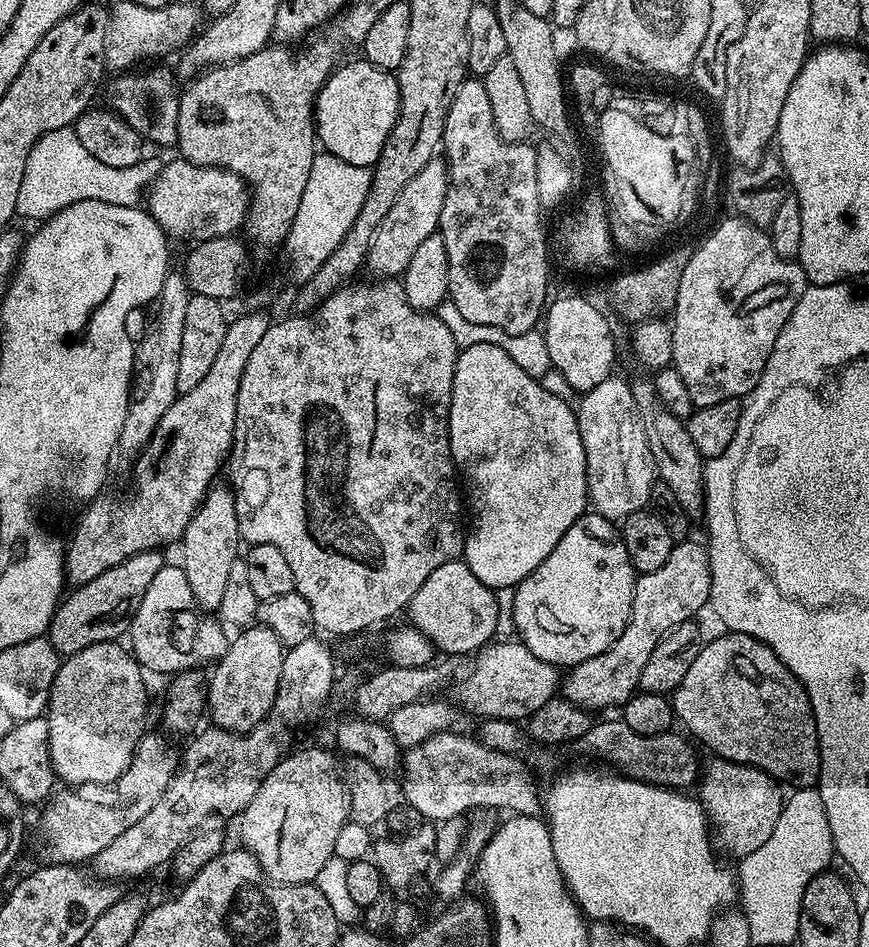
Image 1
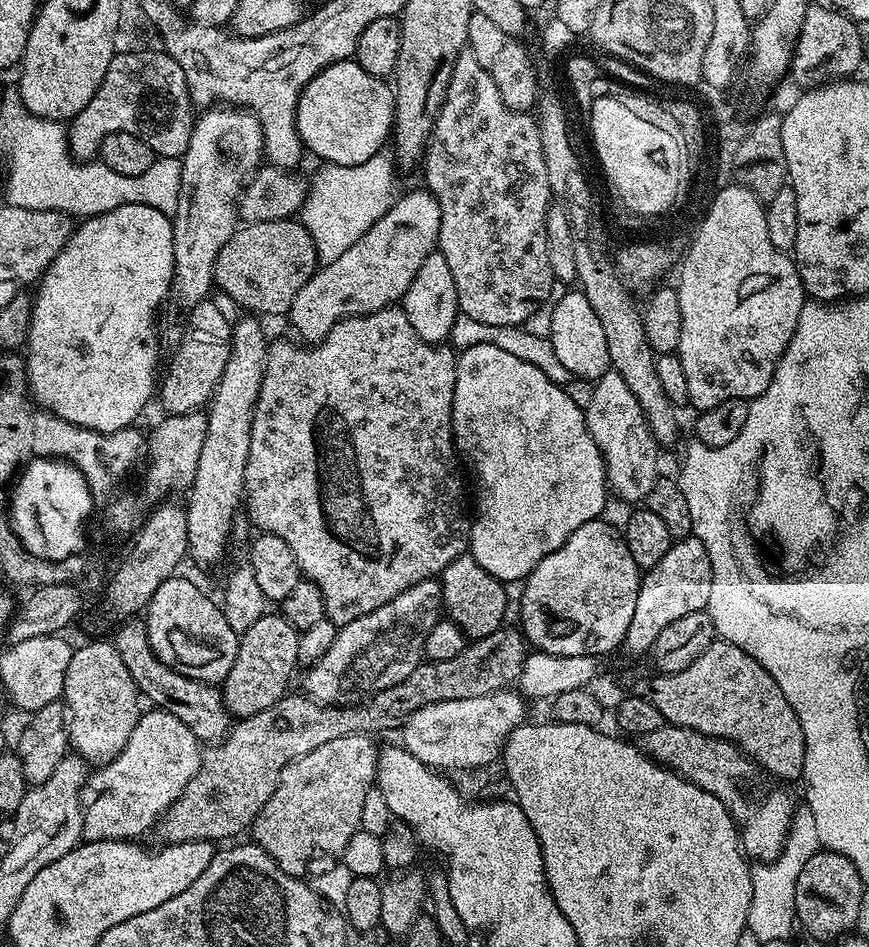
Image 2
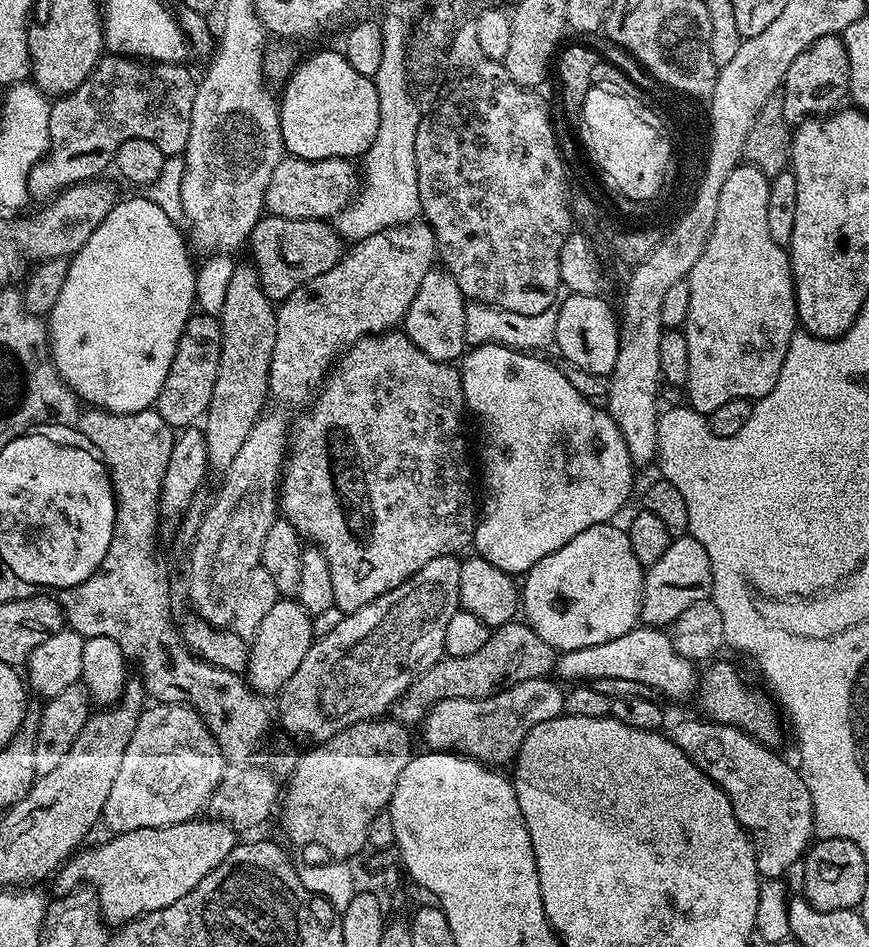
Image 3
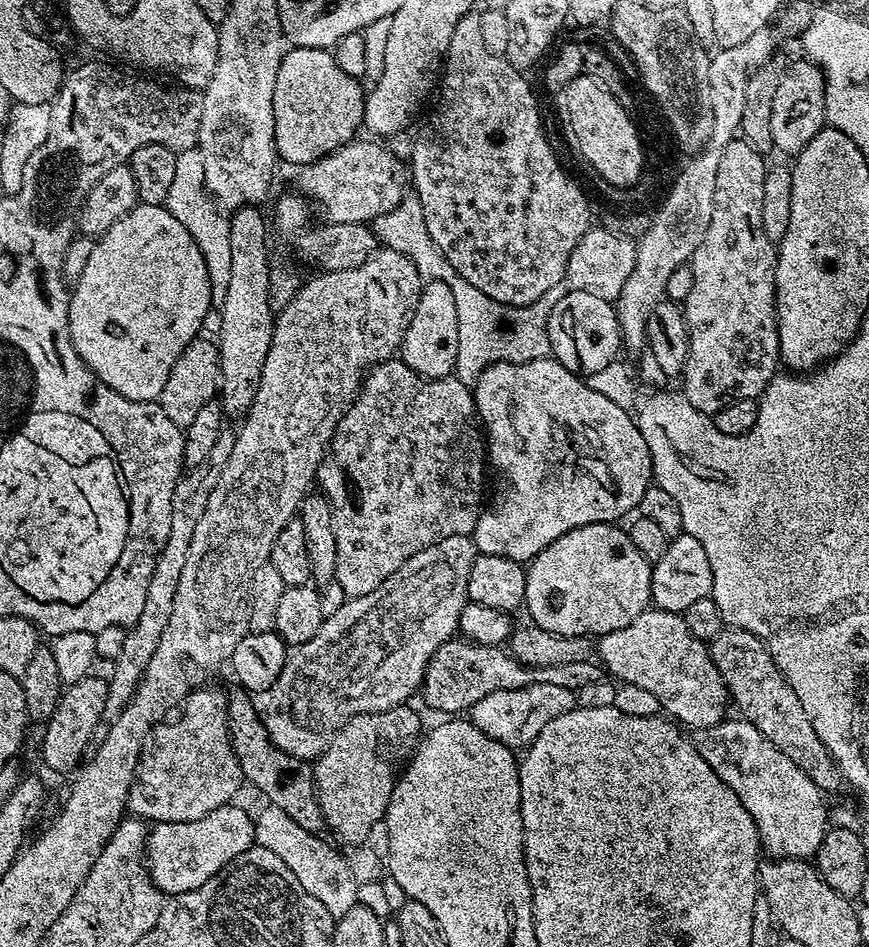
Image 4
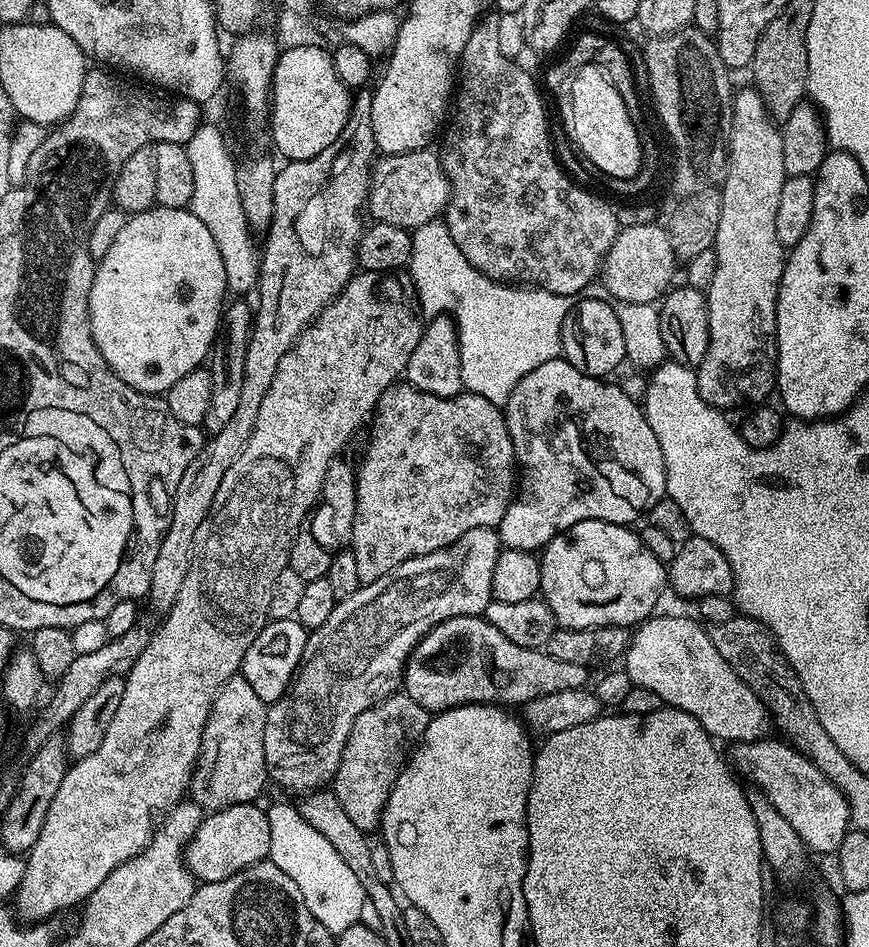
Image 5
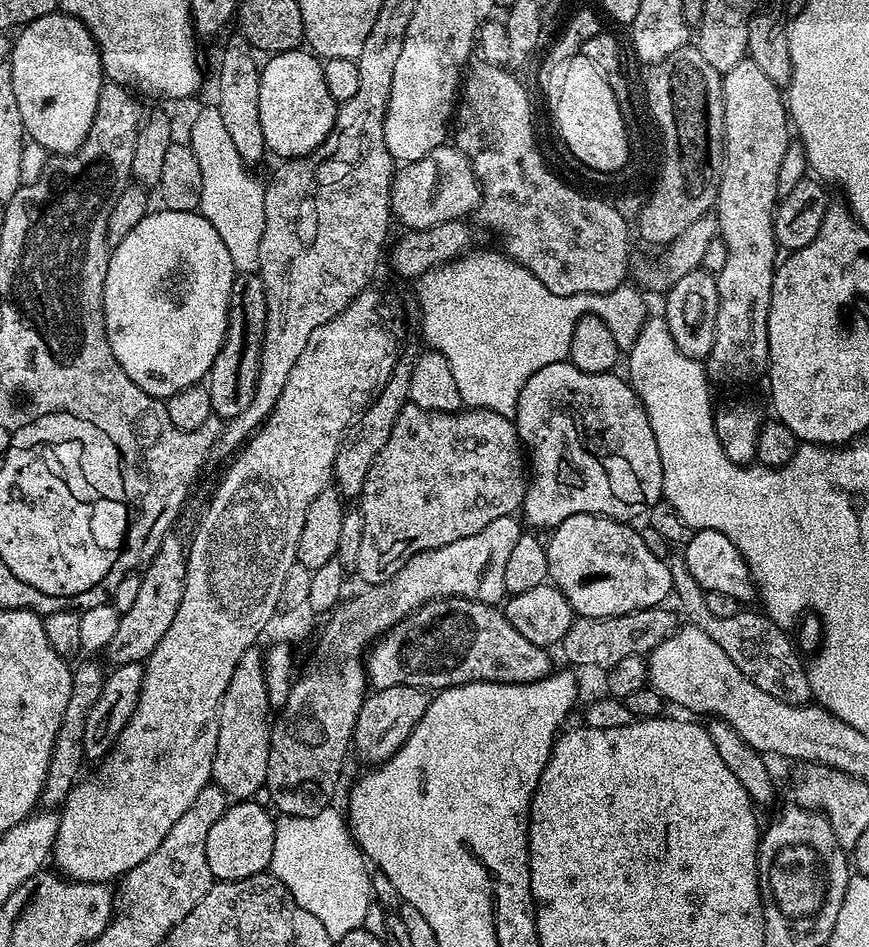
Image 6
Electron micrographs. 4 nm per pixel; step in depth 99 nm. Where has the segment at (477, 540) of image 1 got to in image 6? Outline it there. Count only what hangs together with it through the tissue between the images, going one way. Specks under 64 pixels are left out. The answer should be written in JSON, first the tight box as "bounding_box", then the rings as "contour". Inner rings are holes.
{"bounding_box":[514,359,663,530],"contour":[[[564,359],[554,362],[553,365],[544,366],[529,378],[526,386],[522,386],[522,394],[518,394],[516,403],[514,423],[516,432],[520,435],[521,445],[526,449],[526,456],[530,461],[530,483],[528,491],[524,493],[522,516],[534,527],[551,530],[557,528],[562,522],[566,522],[566,518],[574,518],[574,514],[609,516],[611,520],[632,522],[635,521],[635,516],[643,517],[648,509],[653,508],[663,497],[662,458],[658,454],[658,442],[654,442],[654,430],[650,430],[650,418],[646,414],[644,403],[638,398],[632,385],[623,375],[616,375],[612,372],[583,372]]]}

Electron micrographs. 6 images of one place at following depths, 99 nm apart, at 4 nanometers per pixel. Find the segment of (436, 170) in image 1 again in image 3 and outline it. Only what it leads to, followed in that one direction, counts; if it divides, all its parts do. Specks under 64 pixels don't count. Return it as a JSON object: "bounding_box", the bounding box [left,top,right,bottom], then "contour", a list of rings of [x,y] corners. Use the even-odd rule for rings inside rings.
{"bounding_box":[269,222,437,409],"contour":[[[427,222],[399,224],[378,234],[370,234],[370,238],[365,240],[355,241],[342,259],[326,270],[326,274],[294,290],[294,294],[290,294],[290,298],[276,310],[276,341],[270,358],[269,397],[284,408],[303,409],[317,395],[318,385],[349,344],[357,344],[363,336],[391,332],[403,321],[406,310],[410,310],[410,302],[414,302],[414,294],[418,294],[422,278],[426,278],[437,260],[436,239]]]}

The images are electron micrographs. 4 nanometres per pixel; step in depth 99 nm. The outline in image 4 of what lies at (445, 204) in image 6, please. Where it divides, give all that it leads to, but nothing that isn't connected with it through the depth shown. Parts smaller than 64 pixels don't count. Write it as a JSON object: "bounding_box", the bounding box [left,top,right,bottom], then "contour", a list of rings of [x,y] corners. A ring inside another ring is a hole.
{"bounding_box":[296,138,410,224],"contour":[[[376,138],[360,139],[349,140],[297,171],[300,172],[296,176],[299,195],[313,205],[321,204],[323,219],[333,224],[368,224],[398,207],[410,188],[409,169],[391,147],[383,148]]]}

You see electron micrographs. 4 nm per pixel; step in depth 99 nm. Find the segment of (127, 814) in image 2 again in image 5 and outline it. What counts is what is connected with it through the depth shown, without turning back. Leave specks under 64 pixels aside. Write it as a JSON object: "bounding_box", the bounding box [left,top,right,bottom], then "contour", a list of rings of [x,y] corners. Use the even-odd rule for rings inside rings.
{"bounding_box":[190,674,267,810],"contour":[[[241,674],[231,676],[212,700],[212,713],[204,726],[200,759],[192,771],[190,798],[201,809],[215,810],[250,804],[265,791],[264,731],[267,707]]]}

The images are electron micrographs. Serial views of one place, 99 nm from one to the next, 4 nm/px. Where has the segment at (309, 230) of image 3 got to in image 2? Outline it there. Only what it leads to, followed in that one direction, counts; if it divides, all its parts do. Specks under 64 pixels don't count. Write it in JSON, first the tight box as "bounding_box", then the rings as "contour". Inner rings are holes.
{"bounding_box":[214,219,316,317],"contour":[[[299,219],[245,223],[222,246],[216,259],[214,284],[234,298],[245,313],[283,317],[291,310],[298,290],[316,271],[316,243]]]}

